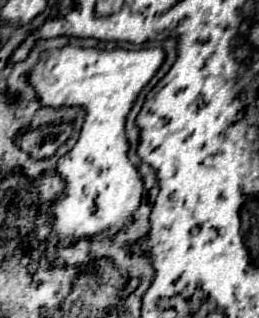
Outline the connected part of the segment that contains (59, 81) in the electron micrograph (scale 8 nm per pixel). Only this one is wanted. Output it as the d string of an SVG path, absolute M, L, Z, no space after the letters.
M63 47L51 51L49 59L39 59L35 65L35 79L31 77L33 87L37 89L37 95L43 105L83 105L87 109L87 117L79 135L77 145L73 151L59 159L57 173L65 179L67 191L65 197L57 203L53 203L53 235L49 239L42 239L48 247L55 246L58 241L69 239L67 237L85 237L85 235L97 235L103 229L109 233L115 233L125 221L129 221L131 213L139 207L143 183L139 179L137 169L127 159L127 139L125 139L125 117L131 109L131 103L135 101L137 93L149 83L149 79L155 75L159 65L163 63L163 51L161 49L139 49L139 51L127 51L127 49L115 49L115 51L99 51L99 49L79 49L79 47Z

